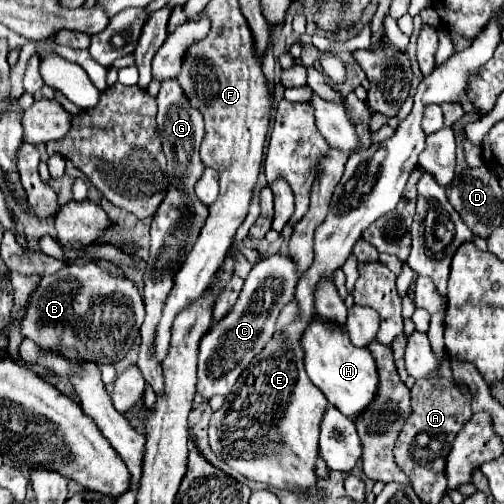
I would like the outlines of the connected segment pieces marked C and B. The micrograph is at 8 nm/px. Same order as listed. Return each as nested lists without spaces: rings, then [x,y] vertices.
[[[283,254],[261,260],[245,278],[237,304],[231,308],[225,320],[213,322],[209,332],[201,338],[199,364],[197,364],[197,392],[209,402],[213,396],[227,396],[237,382],[237,376],[249,366],[249,360],[257,356],[263,346],[275,334],[275,320],[283,306],[293,300],[297,284],[297,272],[293,260]]]
[[[95,262],[65,264],[59,272],[45,276],[43,288],[31,296],[25,318],[21,320],[21,332],[25,338],[41,344],[41,348],[55,350],[65,344],[77,350],[85,360],[115,364],[123,360],[135,344],[143,318],[143,298],[133,280],[115,276]]]

